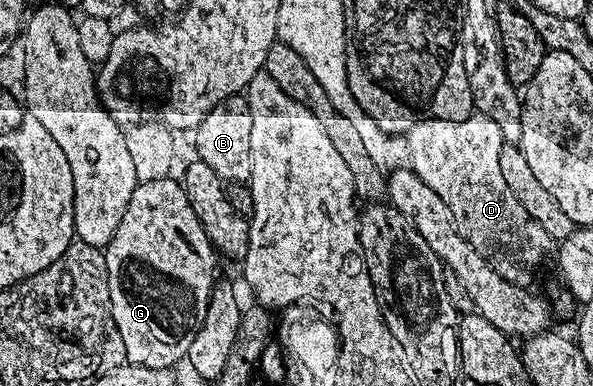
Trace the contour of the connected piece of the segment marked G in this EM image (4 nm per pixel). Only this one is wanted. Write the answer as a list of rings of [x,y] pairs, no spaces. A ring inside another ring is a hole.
[[[169,176],[137,184],[122,216],[122,224],[118,224],[118,232],[114,232],[104,250],[112,315],[118,332],[122,332],[122,344],[126,344],[126,359],[150,369],[172,368],[188,357],[188,349],[208,312],[212,287],[218,281],[215,276],[217,257],[206,256],[192,241],[191,232],[198,220],[183,185],[174,179]]]

